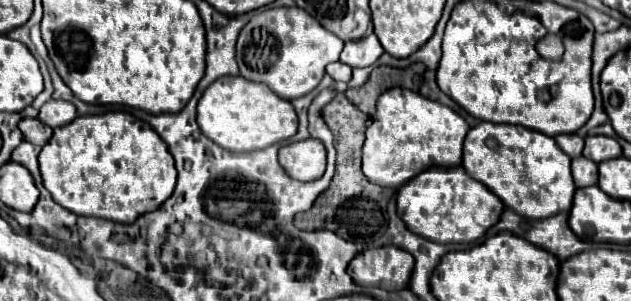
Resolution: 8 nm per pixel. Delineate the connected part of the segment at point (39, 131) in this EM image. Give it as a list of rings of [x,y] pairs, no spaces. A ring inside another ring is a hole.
[[[23,118],[21,122],[19,122],[19,128],[21,128],[21,132],[23,132],[23,138],[27,140],[27,142],[33,142],[33,144],[39,144],[39,146],[45,146],[47,144],[47,140],[51,138],[51,128],[49,126],[45,126],[41,120],[37,120],[37,118]]]

